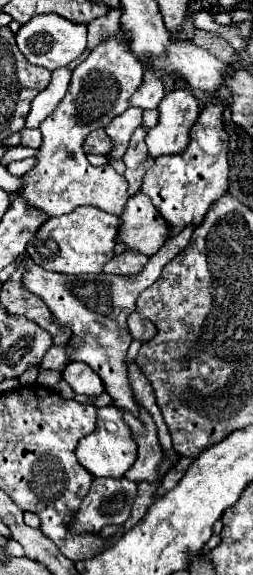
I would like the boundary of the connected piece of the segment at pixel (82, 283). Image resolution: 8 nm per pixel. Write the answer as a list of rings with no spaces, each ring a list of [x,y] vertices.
[[[189,225],[179,233],[179,237],[171,237],[157,255],[149,259],[145,269],[137,275],[107,275],[107,273],[97,273],[97,275],[63,275],[63,273],[51,273],[35,265],[31,259],[23,259],[27,265],[23,285],[39,295],[55,315],[57,323],[63,327],[71,327],[71,359],[73,361],[83,361],[87,363],[103,381],[105,391],[111,395],[113,405],[131,411],[135,417],[139,417],[139,403],[135,395],[131,393],[131,383],[127,377],[127,349],[133,341],[129,329],[127,329],[127,317],[129,313],[135,311],[135,301],[143,289],[147,289],[155,279],[159,277],[161,269],[165,267],[167,261],[171,261],[175,255],[179,255],[191,235],[193,235],[195,225]]]

